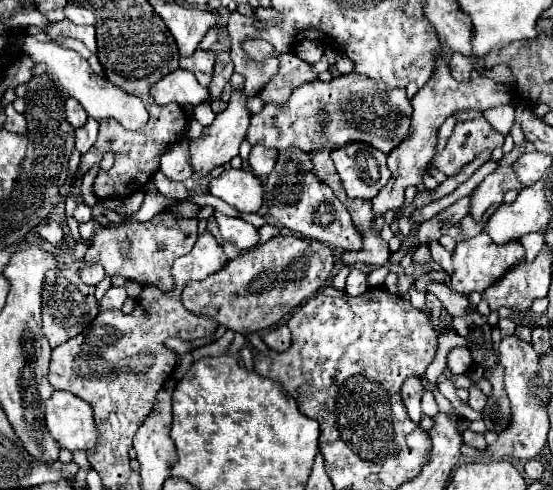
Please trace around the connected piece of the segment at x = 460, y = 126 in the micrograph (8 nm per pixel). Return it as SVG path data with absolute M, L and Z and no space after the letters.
M484 116L466 120L466 122L456 122L454 132L449 137L442 154L434 158L434 166L442 170L446 176L452 176L462 170L464 164L472 162L476 154L482 150L490 148L494 150L496 146L504 144L504 136L498 130L492 130L488 126L488 120Z

